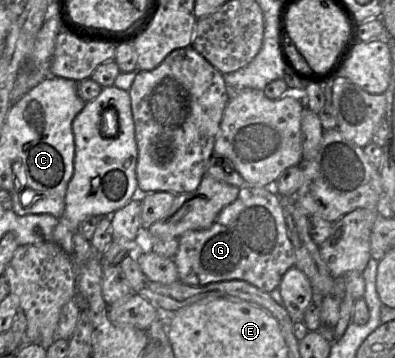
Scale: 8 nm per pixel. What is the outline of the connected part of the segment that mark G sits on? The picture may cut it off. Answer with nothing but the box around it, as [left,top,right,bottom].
[173,185,295,293]

